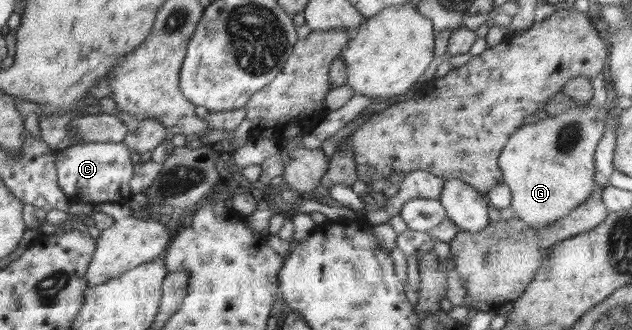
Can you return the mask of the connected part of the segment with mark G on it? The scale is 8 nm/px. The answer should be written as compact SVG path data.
M590 102L579 103L579 106L559 114L559 116L543 118L535 124L521 125L506 142L498 158L503 183L511 190L512 201L510 208L521 220L532 227L545 227L555 220L565 216L578 204L593 194L597 188L595 183L594 152L604 136L605 108Z

